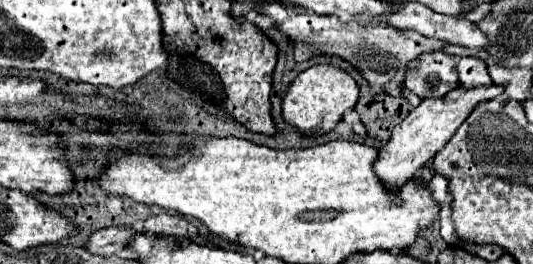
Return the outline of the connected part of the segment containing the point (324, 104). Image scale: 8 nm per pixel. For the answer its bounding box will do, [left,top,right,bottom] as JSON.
[283,62,361,134]

